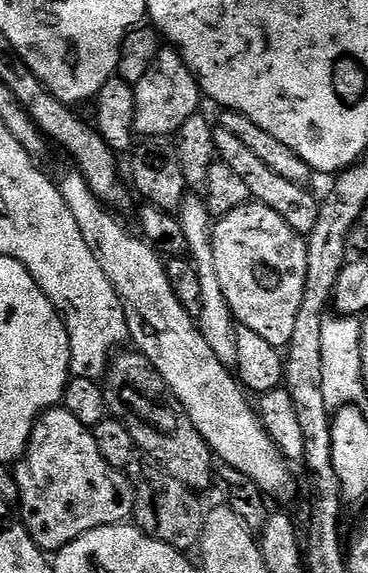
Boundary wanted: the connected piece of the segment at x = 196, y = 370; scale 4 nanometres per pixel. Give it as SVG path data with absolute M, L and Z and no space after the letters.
M72 172L65 175L63 182L58 183L58 188L63 193L65 204L69 204L69 212L73 212L73 220L77 220L77 228L81 228L81 236L85 244L89 244L89 252L97 256L97 264L101 264L101 272L109 276L109 284L113 284L121 300L130 341L132 343L135 341L134 349L144 354L161 372L165 384L175 393L177 400L197 428L197 432L207 441L212 455L222 465L231 466L243 472L245 476L249 476L249 479L255 481L267 496L289 493L292 467L275 446L273 439L265 432L256 407L254 405L251 407L247 403L248 395L236 375L213 354L213 349L206 344L205 337L199 331L193 314L185 309L181 301L177 300L177 296L173 294L164 259L157 253L155 246L148 244L142 237L134 238L111 215L114 213L100 202L82 174Z

